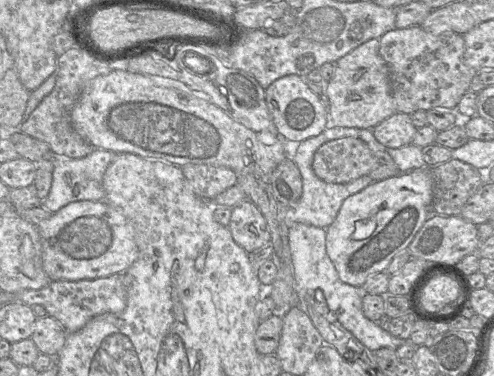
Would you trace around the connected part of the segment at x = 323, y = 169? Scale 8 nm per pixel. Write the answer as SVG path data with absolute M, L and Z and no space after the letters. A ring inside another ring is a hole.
M354 137L334 139L320 146L314 155L313 169L323 181L337 184L349 183L362 176L369 176L373 181L381 181L400 173L390 154L373 150L366 142Z

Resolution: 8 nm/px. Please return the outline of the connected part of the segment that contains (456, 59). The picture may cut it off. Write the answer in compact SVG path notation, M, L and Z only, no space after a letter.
M421 25L395 28L379 39L380 55L390 71L391 94L397 112L413 114L433 108L456 109L462 96L470 91L476 74L465 63L464 34L445 32L435 35Z

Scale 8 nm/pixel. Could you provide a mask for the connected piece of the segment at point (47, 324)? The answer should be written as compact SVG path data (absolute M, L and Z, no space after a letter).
M52 316L37 318L31 339L42 354L57 356L63 348L68 332Z

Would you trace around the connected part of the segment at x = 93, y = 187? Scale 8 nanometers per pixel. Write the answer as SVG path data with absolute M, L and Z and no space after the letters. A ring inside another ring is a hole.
M95 148L90 154L82 158L51 154L49 158L51 158L54 166L52 185L48 196L40 205L54 213L72 202L104 200L103 177L116 156L117 153L115 152L98 148Z

